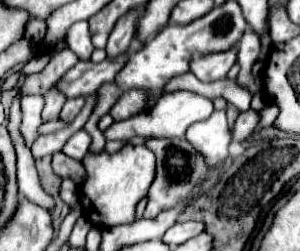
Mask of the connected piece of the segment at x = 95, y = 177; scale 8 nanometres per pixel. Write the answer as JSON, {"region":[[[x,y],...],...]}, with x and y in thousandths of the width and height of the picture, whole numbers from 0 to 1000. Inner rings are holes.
{"region":[[[420,578],[400,602],[360,618],[353,602],[280,625],[280,665],[293,681],[293,721],[267,753],[267,817],[273,849],[320,904],[387,904],[453,880],[453,817],[473,785],[487,785],[513,697],[520,697],[520,625],[480,578]]]}

